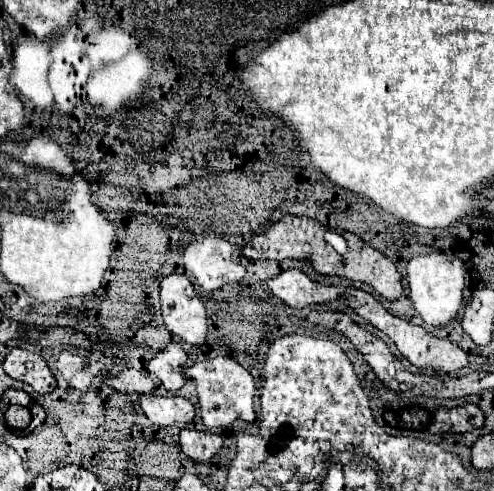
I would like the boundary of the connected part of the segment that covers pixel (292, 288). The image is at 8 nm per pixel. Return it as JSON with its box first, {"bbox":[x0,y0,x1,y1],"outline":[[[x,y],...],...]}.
{"bbox":[269,269,333,307],"outline":[[[287,269],[277,277],[269,279],[269,289],[291,307],[305,307],[315,303],[327,303],[327,297],[333,299],[333,287],[313,281],[299,269]]]}

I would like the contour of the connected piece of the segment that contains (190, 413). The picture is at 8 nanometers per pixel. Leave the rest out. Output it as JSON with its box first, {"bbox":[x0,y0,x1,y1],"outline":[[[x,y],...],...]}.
{"bbox":[141,395,195,425],"outline":[[[141,395],[141,409],[155,425],[189,425],[195,417],[195,407],[183,397]]]}

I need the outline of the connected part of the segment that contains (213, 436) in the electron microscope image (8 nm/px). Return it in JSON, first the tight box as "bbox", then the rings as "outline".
{"bbox":[179,429,223,461],"outline":[[[181,429],[179,445],[187,457],[193,461],[209,461],[223,445],[223,437],[219,433],[197,431],[197,429]]]}

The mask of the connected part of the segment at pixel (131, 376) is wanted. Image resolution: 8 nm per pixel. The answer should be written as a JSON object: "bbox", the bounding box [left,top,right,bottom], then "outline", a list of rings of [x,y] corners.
{"bbox":[106,369,156,394],"outline":[[[125,369],[119,376],[109,377],[106,382],[115,390],[127,394],[153,393],[156,388],[150,376],[146,376],[136,369]]]}

